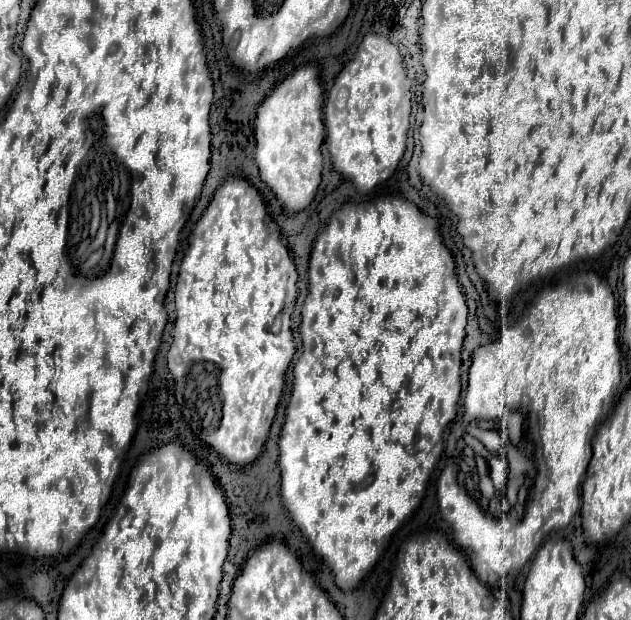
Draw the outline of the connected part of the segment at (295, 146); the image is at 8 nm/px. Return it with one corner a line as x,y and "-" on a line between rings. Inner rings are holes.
300,67
300,69
296,69
292,75
288,75
288,77
286,77
286,79
284,79
284,81
282,81
266,99
264,99
264,103
258,107
258,115
256,115
256,163
258,163
258,169
260,169
262,181
274,191
274,195
278,197
278,201
282,203
282,207
284,207
284,211
286,211
288,215
296,215
296,213
304,211
304,209
314,201
316,191
318,191
318,187
320,187
320,181
322,181
322,153
320,153
320,147
322,147
322,143
324,143
322,95
324,95
324,91
322,91
322,87
320,87
316,67

